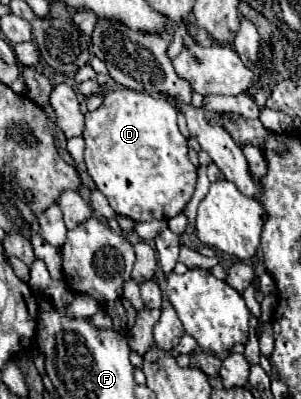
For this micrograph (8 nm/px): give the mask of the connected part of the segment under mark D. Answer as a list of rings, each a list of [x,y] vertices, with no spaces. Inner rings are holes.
[[[113,90],[105,94],[105,102],[85,114],[85,166],[93,178],[97,190],[107,196],[111,208],[135,222],[169,220],[183,212],[185,204],[193,196],[197,170],[189,162],[187,138],[177,128],[177,110],[165,98],[153,98],[147,92],[137,90]]]

